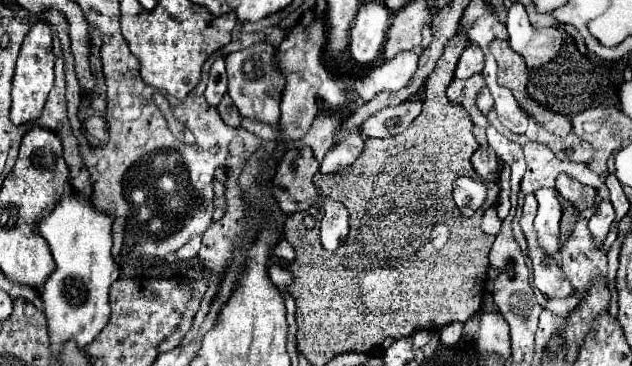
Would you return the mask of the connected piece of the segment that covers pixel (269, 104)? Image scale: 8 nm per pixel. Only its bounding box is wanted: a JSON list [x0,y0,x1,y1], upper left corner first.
[227,42,283,126]

